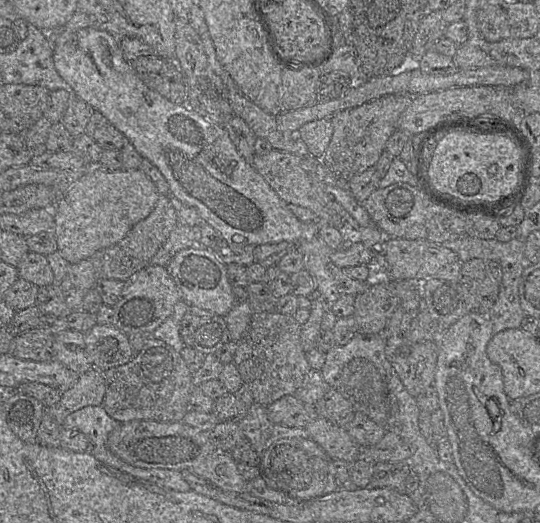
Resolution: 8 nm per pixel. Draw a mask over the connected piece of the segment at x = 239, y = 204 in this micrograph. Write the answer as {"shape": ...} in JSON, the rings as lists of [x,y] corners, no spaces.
{"shape":[[[93,27],[82,28],[63,45],[53,45],[53,61],[58,74],[69,85],[72,94],[87,103],[94,111],[100,112],[121,132],[137,153],[160,171],[168,184],[169,194],[184,206],[197,211],[201,223],[213,227],[220,238],[228,244],[233,244],[233,235],[245,237],[245,242],[236,244],[239,246],[283,241],[293,243],[303,257],[304,269],[316,282],[316,292],[323,296],[328,304],[339,298],[341,294],[330,271],[330,255],[334,250],[319,237],[317,224],[300,221],[288,209],[288,204],[258,173],[250,160],[240,155],[224,126],[212,123],[186,104],[170,102],[148,88],[124,58],[116,36]]]}

